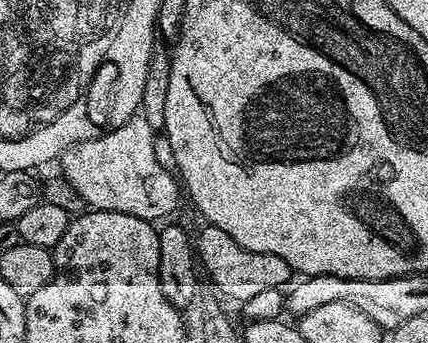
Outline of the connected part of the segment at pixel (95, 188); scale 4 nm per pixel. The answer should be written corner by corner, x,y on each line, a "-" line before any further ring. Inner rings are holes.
135,114
130,120
110,130
112,132
104,131
97,138
74,144
72,148
63,151
61,165
63,164
63,176
67,179
68,186
88,204
86,207
91,210
133,214
133,218
152,222
167,218
162,216
169,215
179,204
181,184
176,173
159,161
159,156
155,153
155,132
151,129
150,122
143,117
143,114

